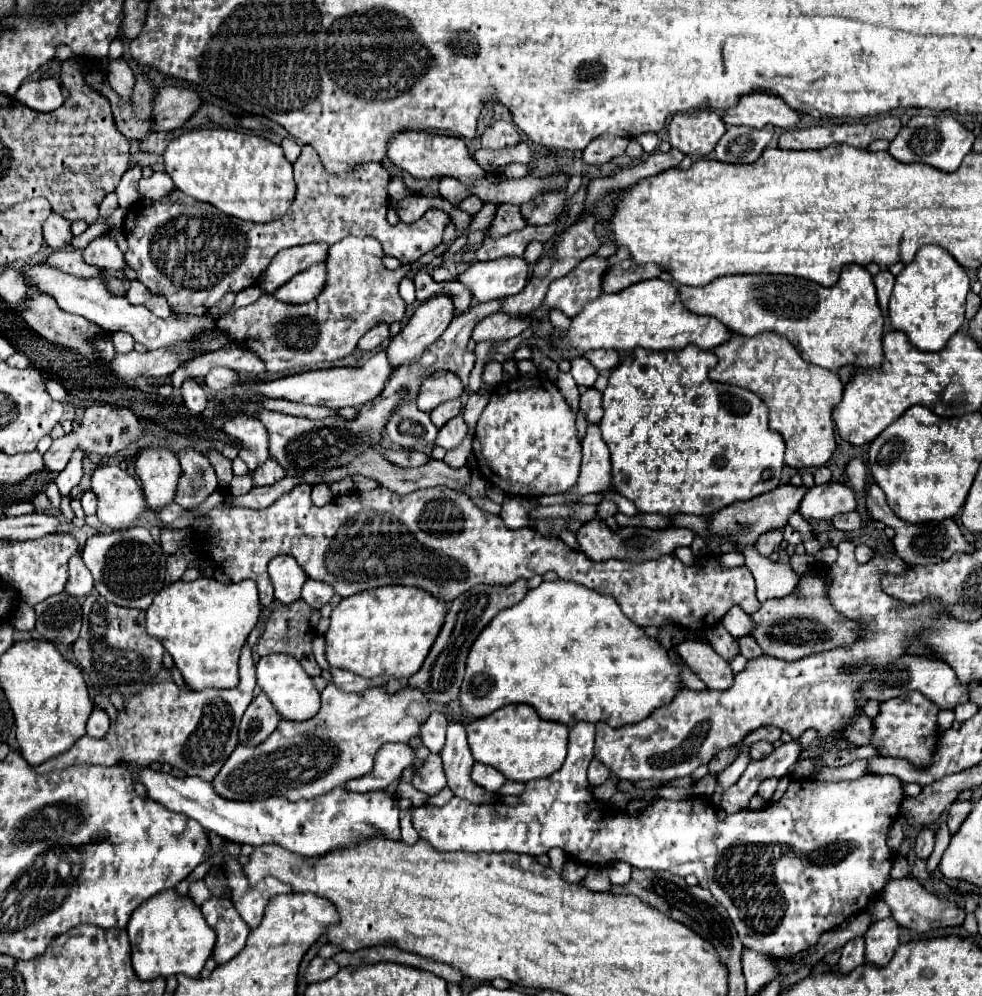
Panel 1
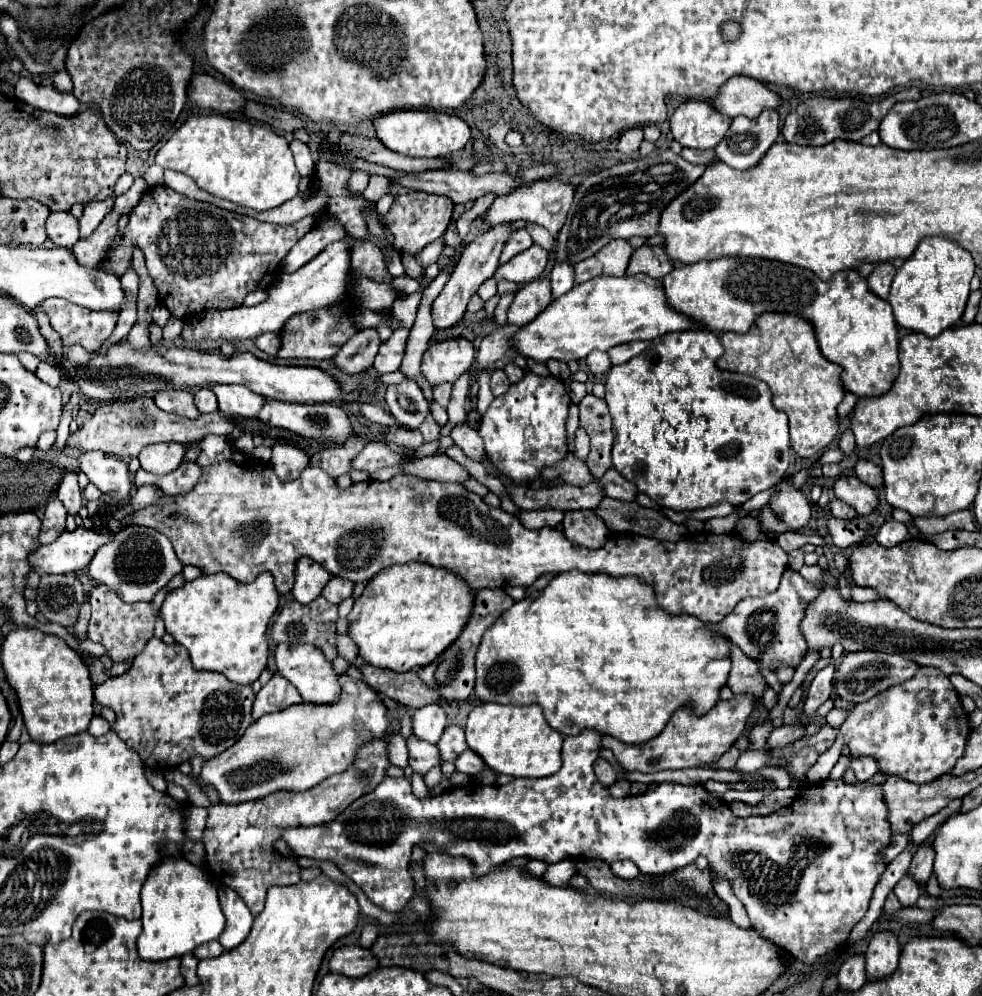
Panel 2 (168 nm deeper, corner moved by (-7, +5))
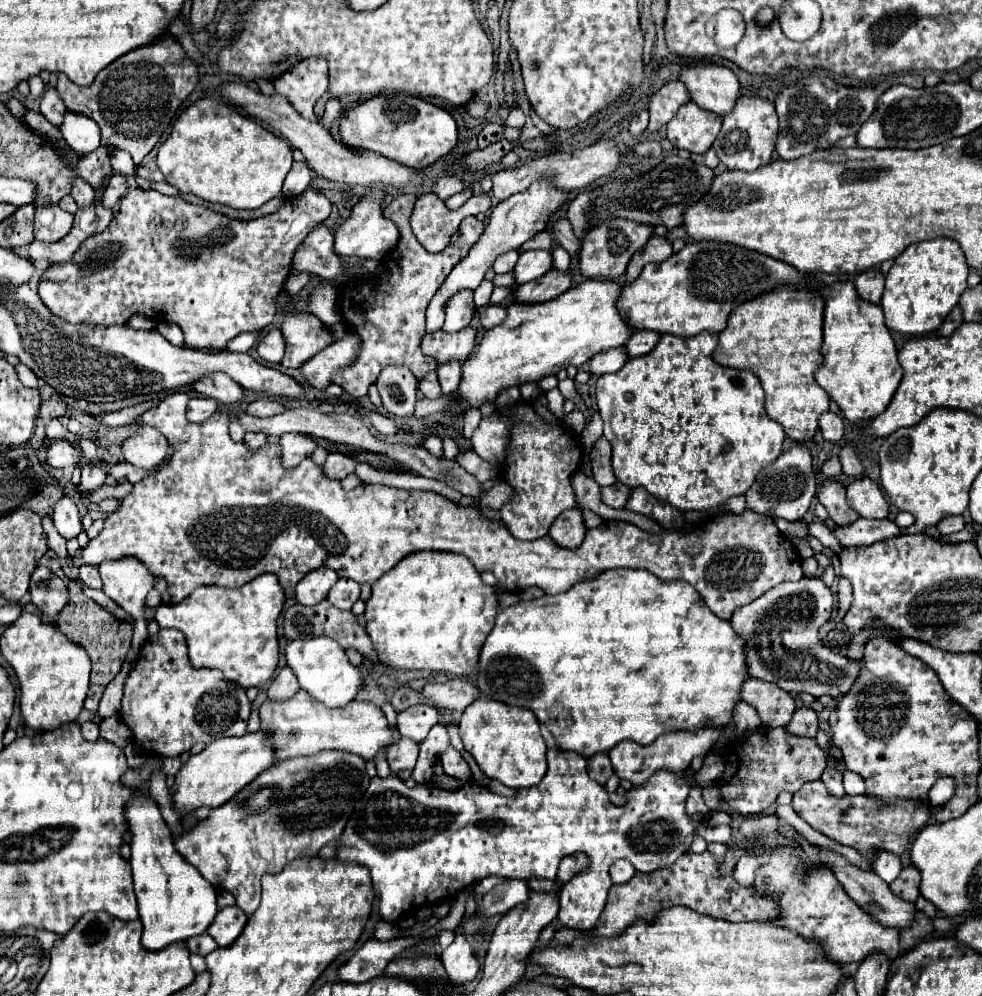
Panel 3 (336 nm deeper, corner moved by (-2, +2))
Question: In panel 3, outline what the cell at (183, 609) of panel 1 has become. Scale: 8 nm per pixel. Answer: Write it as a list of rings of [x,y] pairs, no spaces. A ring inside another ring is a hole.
[[[263,574],[237,590],[219,586],[197,588],[179,604],[159,606],[155,620],[163,628],[177,628],[185,634],[193,666],[219,668],[227,680],[249,688],[263,686],[277,668],[277,618],[283,604],[285,590],[279,586],[277,576]]]

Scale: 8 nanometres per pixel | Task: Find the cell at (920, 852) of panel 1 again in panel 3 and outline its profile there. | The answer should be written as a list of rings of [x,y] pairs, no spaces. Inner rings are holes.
[[[907,866],[907,868],[901,870],[899,878],[895,878],[895,880],[889,884],[889,888],[891,888],[891,892],[893,892],[895,896],[899,896],[899,898],[903,898],[903,900],[907,900],[907,902],[915,902],[917,896],[919,896],[919,880],[921,880],[919,870]]]

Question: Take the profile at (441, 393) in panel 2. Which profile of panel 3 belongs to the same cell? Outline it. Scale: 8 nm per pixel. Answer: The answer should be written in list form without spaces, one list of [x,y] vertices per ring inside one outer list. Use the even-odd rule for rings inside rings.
[[[427,372],[427,376],[423,376],[419,380],[419,390],[425,398],[439,398],[441,396],[441,388],[439,388],[439,380],[435,372]]]

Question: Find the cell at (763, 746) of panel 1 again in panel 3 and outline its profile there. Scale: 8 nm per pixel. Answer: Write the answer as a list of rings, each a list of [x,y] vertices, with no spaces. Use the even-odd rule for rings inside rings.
[[[799,708],[791,722],[785,726],[787,732],[795,734],[795,736],[807,736],[807,738],[815,738],[817,730],[819,730],[819,720],[817,720],[817,712],[813,708]]]

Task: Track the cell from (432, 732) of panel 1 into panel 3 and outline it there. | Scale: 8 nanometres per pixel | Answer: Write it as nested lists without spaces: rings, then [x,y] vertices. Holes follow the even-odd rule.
[[[409,706],[397,714],[397,728],[401,736],[411,738],[413,742],[423,742],[431,726],[439,722],[439,712],[431,706]]]

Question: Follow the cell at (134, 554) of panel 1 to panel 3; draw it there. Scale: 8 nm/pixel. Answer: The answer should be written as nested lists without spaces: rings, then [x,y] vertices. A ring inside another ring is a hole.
[[[133,558],[99,564],[99,574],[105,596],[137,620],[143,618],[143,600],[153,588],[155,576],[151,576],[151,572],[147,572],[147,568]]]

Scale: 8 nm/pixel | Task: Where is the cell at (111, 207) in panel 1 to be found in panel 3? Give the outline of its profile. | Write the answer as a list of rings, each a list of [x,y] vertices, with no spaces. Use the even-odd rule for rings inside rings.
[[[115,174],[115,176],[111,178],[107,190],[105,190],[105,198],[103,198],[103,202],[105,202],[109,208],[113,208],[115,204],[119,204],[119,200],[123,198],[125,192],[127,192],[127,180],[125,180],[125,176]]]

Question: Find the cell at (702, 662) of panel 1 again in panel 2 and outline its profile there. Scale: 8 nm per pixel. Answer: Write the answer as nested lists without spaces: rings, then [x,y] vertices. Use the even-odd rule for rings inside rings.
[[[730,643],[730,661],[732,661],[732,669],[728,675],[728,687],[732,689],[734,695],[738,693],[752,693],[756,697],[762,697],[764,691],[764,677],[760,673],[760,669],[756,667],[756,663],[744,655],[738,645]]]

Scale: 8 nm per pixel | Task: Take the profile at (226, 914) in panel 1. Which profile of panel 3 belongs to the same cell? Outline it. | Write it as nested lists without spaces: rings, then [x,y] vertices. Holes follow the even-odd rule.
[[[227,906],[221,908],[215,916],[215,922],[209,926],[209,934],[215,938],[219,948],[225,948],[237,940],[237,936],[243,932],[247,922],[247,914],[239,906]]]

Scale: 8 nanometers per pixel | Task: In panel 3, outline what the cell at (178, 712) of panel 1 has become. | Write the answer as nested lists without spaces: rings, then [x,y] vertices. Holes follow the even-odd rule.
[[[159,628],[155,636],[149,636],[141,648],[141,656],[125,682],[125,694],[121,702],[121,718],[131,728],[135,742],[145,750],[145,754],[157,754],[163,758],[181,756],[191,750],[193,744],[223,738],[223,736],[243,736],[247,732],[251,704],[245,696],[245,688],[235,682],[225,680],[223,672],[217,668],[195,668],[189,662],[187,642],[179,630]]]

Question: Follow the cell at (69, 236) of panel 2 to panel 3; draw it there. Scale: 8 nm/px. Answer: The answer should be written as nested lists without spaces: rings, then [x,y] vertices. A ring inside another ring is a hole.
[[[59,206],[35,208],[35,240],[57,242],[71,230],[73,214],[61,210]]]

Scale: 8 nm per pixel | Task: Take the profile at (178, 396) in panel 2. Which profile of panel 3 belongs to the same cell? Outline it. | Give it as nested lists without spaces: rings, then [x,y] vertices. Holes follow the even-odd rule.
[[[171,392],[169,396],[165,396],[159,404],[159,408],[153,408],[151,412],[147,412],[145,416],[141,416],[141,422],[161,430],[169,442],[169,446],[173,448],[173,454],[171,454],[171,460],[167,460],[157,472],[145,476],[141,482],[137,482],[133,486],[133,490],[119,502],[119,508],[109,514],[109,518],[105,520],[105,528],[101,530],[101,534],[89,542],[87,548],[83,548],[81,552],[81,560],[85,564],[91,564],[91,566],[99,566],[101,562],[105,560],[119,560],[119,558],[125,558],[125,556],[133,556],[137,560],[141,560],[143,564],[147,564],[147,570],[159,578],[163,578],[167,582],[167,590],[169,590],[169,596],[171,596],[171,602],[177,604],[181,602],[185,596],[189,596],[195,588],[199,586],[221,586],[221,588],[241,588],[243,584],[255,580],[257,576],[265,574],[265,572],[271,572],[279,578],[279,584],[283,588],[291,588],[295,586],[307,572],[311,570],[317,570],[321,566],[327,566],[327,568],[333,568],[341,578],[351,578],[359,584],[375,584],[389,568],[393,568],[401,558],[405,558],[409,552],[417,552],[417,550],[445,550],[445,552],[461,552],[465,554],[473,566],[479,570],[479,572],[493,572],[495,578],[497,578],[497,584],[505,590],[525,590],[529,586],[539,586],[543,588],[547,594],[561,594],[561,592],[567,592],[571,586],[579,584],[581,580],[589,580],[589,578],[595,578],[597,574],[605,572],[605,570],[613,570],[613,568],[641,568],[641,570],[649,570],[653,572],[655,576],[659,576],[661,580],[685,580],[689,582],[691,586],[695,586],[703,598],[703,602],[723,620],[731,620],[735,608],[741,608],[753,600],[757,600],[761,594],[765,594],[767,590],[771,590],[773,586],[785,582],[785,580],[801,580],[803,578],[803,570],[801,570],[801,558],[797,554],[797,550],[791,546],[791,540],[787,536],[783,536],[775,522],[769,518],[769,516],[761,516],[749,508],[745,508],[741,514],[731,514],[731,512],[723,512],[715,518],[711,518],[709,522],[705,524],[699,524],[695,526],[691,532],[685,532],[685,534],[679,534],[679,532],[659,532],[659,534],[651,534],[647,530],[641,530],[637,528],[635,524],[631,522],[623,522],[623,520],[605,520],[599,528],[593,528],[587,532],[583,544],[579,548],[561,548],[557,546],[549,536],[543,536],[539,540],[533,540],[533,542],[523,542],[523,540],[517,540],[513,538],[507,528],[503,528],[503,522],[501,520],[487,520],[481,516],[479,510],[475,508],[463,508],[439,494],[433,494],[433,492],[423,492],[423,490],[397,490],[397,488],[389,488],[389,486],[383,486],[383,484],[359,484],[355,490],[347,492],[343,490],[341,482],[337,480],[327,480],[323,476],[323,472],[319,472],[319,466],[315,462],[311,462],[309,458],[305,458],[297,468],[293,470],[287,470],[283,464],[281,464],[281,446],[279,444],[265,444],[263,448],[249,448],[245,442],[235,442],[231,440],[229,436],[229,416],[221,410],[217,410],[211,418],[207,418],[203,424],[193,424],[187,420],[185,416],[185,410],[187,410],[187,394],[185,392]]]

